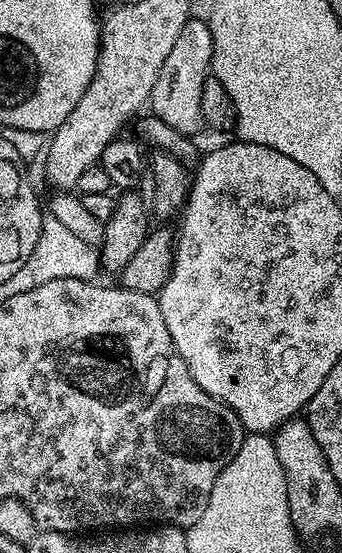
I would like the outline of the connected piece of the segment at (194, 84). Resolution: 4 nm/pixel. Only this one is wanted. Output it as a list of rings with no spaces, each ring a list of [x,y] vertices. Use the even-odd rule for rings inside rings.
[[[192,17],[177,33],[177,41],[165,57],[165,65],[161,65],[161,73],[157,73],[157,85],[153,85],[153,93],[149,100],[150,114],[161,117],[165,125],[173,125],[188,137],[194,136],[198,127],[204,126],[201,117],[201,85],[212,74],[211,54],[213,53],[213,39],[210,22],[206,18]]]

